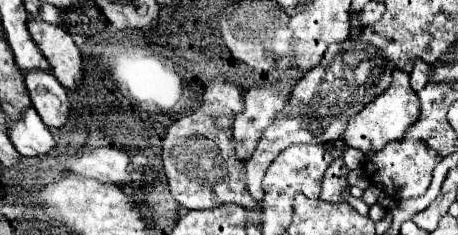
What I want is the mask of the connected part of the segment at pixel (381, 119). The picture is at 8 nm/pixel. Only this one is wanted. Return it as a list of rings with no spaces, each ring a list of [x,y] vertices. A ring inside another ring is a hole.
[[[395,69],[389,89],[383,95],[379,95],[377,99],[373,99],[369,105],[365,105],[361,113],[351,117],[351,121],[343,133],[343,141],[347,147],[359,149],[365,155],[375,153],[375,151],[383,149],[387,141],[399,141],[403,137],[403,133],[407,133],[409,125],[413,125],[417,121],[417,117],[419,117],[419,97],[409,85],[409,73]]]

